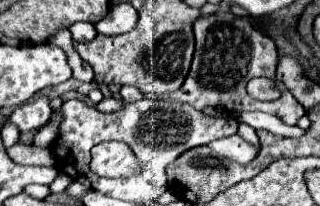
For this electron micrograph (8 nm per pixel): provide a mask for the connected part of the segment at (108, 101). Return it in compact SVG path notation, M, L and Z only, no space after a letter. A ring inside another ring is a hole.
M104 96L102 102L96 104L96 108L98 108L100 112L116 112L116 110L122 108L122 100L118 100L118 98L114 98L114 96Z

